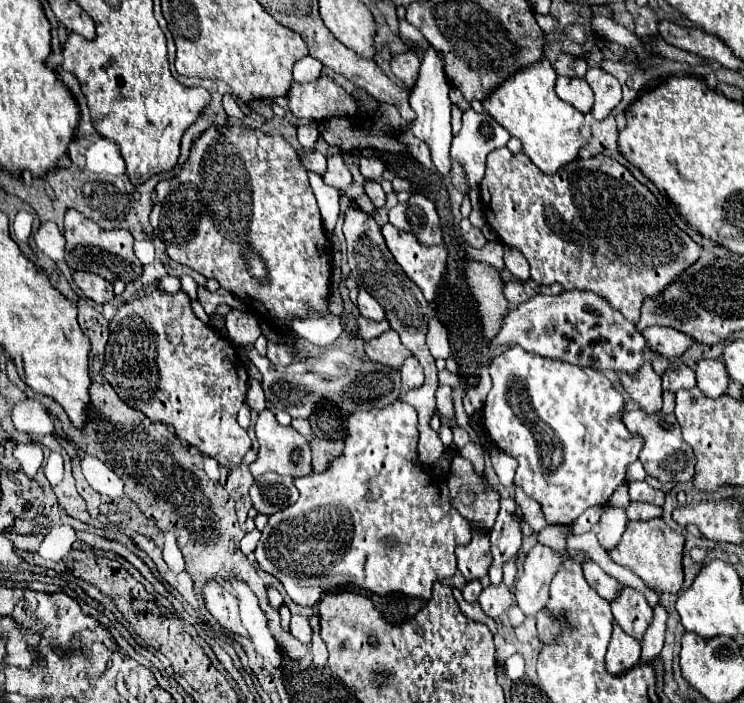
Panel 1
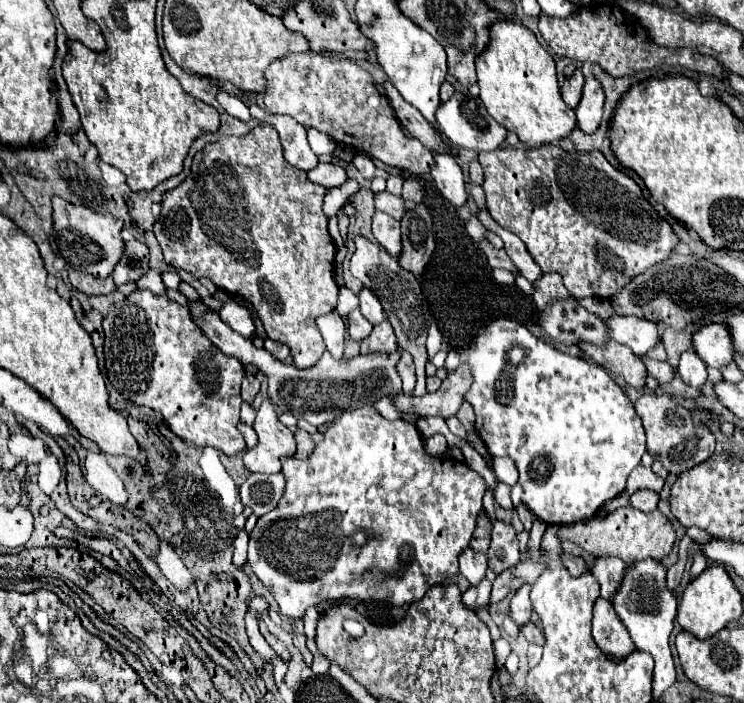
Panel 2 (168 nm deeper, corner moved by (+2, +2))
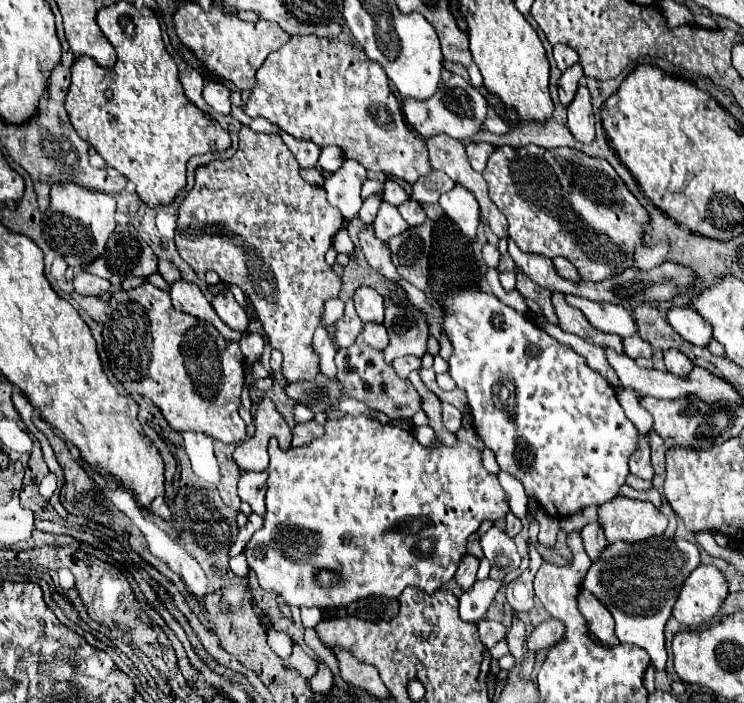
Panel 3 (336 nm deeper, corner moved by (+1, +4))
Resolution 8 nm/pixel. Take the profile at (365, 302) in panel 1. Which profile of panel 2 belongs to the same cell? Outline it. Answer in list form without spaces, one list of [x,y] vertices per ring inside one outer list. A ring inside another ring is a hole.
[[[363,288],[363,290],[359,292],[359,300],[361,300],[359,310],[361,310],[361,314],[363,314],[371,324],[379,324],[379,322],[383,322],[383,320],[385,320],[383,308],[381,308],[379,300],[371,294],[371,290]]]

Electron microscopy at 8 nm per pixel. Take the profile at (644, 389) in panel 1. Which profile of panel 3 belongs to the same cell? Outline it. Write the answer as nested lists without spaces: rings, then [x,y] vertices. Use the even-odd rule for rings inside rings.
[[[552,292],[552,304],[554,304],[554,310],[556,310],[558,320],[560,320],[558,326],[560,326],[564,332],[576,334],[576,336],[580,336],[580,338],[584,338],[586,342],[596,344],[596,346],[608,346],[608,348],[616,350],[618,354],[622,352],[622,338],[620,338],[620,336],[614,336],[614,334],[598,332],[598,330],[582,316],[582,312],[578,312],[576,308],[572,308],[572,306],[566,304],[562,292]]]

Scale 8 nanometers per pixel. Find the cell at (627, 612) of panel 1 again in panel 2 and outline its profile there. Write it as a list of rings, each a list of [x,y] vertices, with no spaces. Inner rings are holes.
[[[599,556],[595,564],[591,566],[591,574],[601,584],[601,596],[605,596],[609,602],[613,600],[613,594],[617,592],[617,586],[621,586],[621,578],[625,578],[625,562],[621,558],[609,558]]]

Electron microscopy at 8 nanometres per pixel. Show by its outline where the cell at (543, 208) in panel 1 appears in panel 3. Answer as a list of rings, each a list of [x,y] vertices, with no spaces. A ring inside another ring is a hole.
[[[536,144],[522,148],[500,146],[488,158],[484,176],[490,186],[490,198],[508,218],[510,238],[522,252],[550,258],[564,256],[578,268],[580,278],[590,282],[612,278],[630,266],[634,248],[642,242],[642,224],[648,222],[648,212],[628,192],[622,178],[606,160],[590,158],[584,152],[572,148],[548,150]]]

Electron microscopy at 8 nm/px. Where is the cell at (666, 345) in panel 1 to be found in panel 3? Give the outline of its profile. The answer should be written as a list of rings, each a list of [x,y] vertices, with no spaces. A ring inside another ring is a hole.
[[[572,294],[566,296],[566,302],[570,306],[574,306],[574,308],[578,308],[586,316],[586,320],[594,328],[598,328],[602,332],[618,334],[620,338],[636,334],[632,312],[626,310],[626,308],[622,308],[622,306],[616,306],[616,304],[598,304],[598,302],[590,302],[586,298],[578,298],[578,296],[572,296]]]

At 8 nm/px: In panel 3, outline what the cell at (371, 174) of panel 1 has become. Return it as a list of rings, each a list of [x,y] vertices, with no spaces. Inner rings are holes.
[[[344,160],[342,168],[324,182],[328,202],[338,208],[344,220],[352,220],[362,206],[360,188],[364,180],[366,168],[356,160]]]

